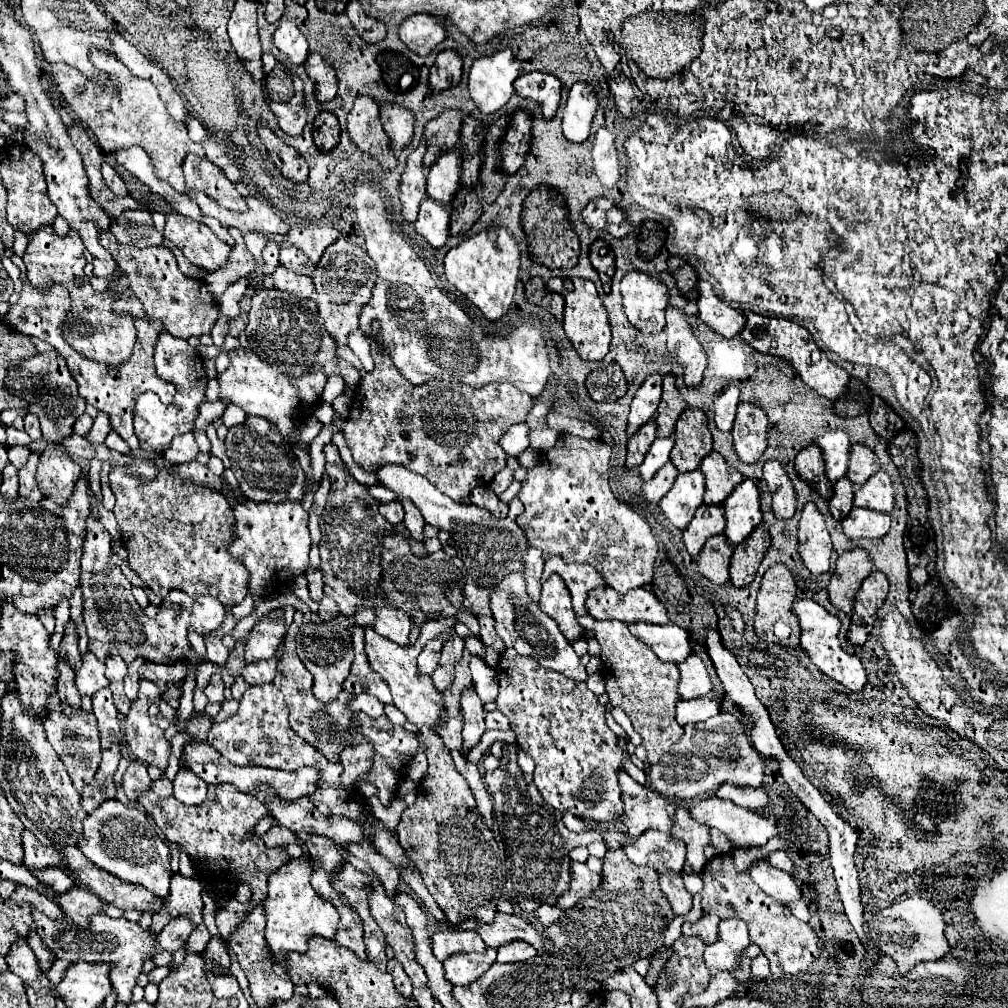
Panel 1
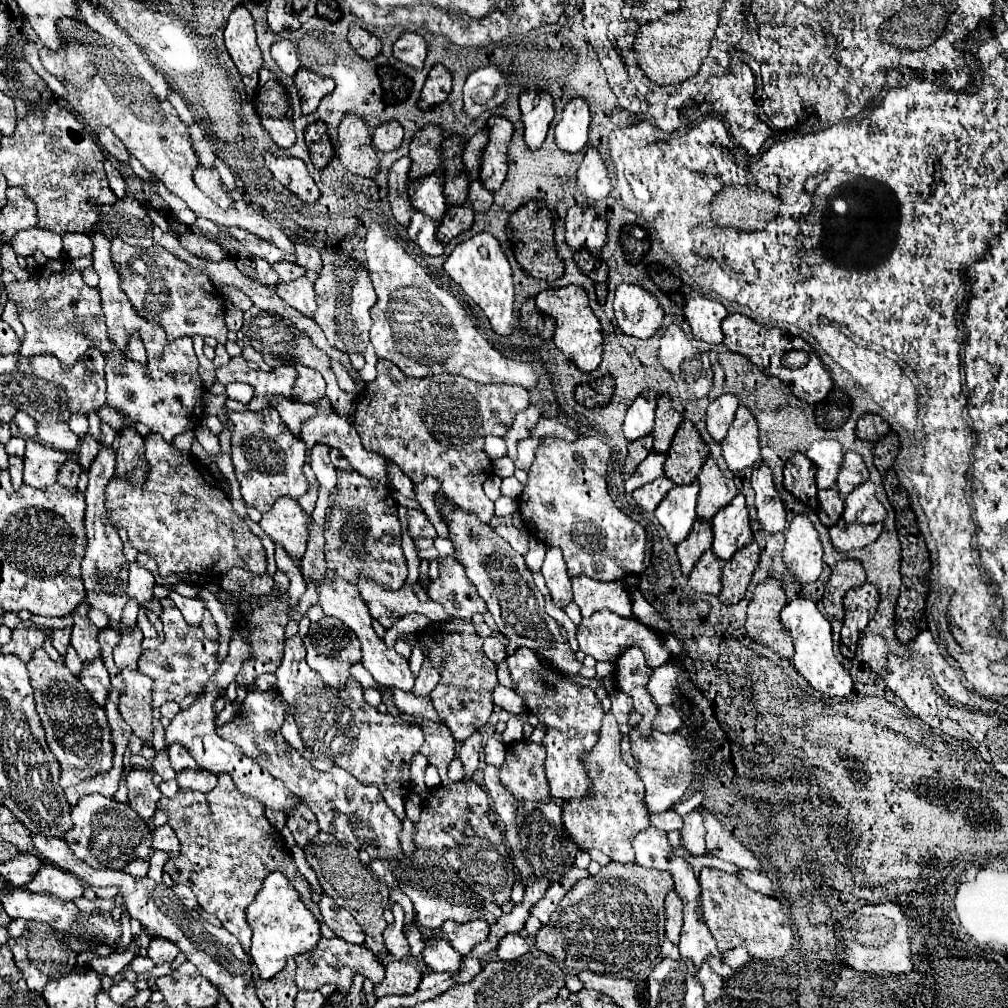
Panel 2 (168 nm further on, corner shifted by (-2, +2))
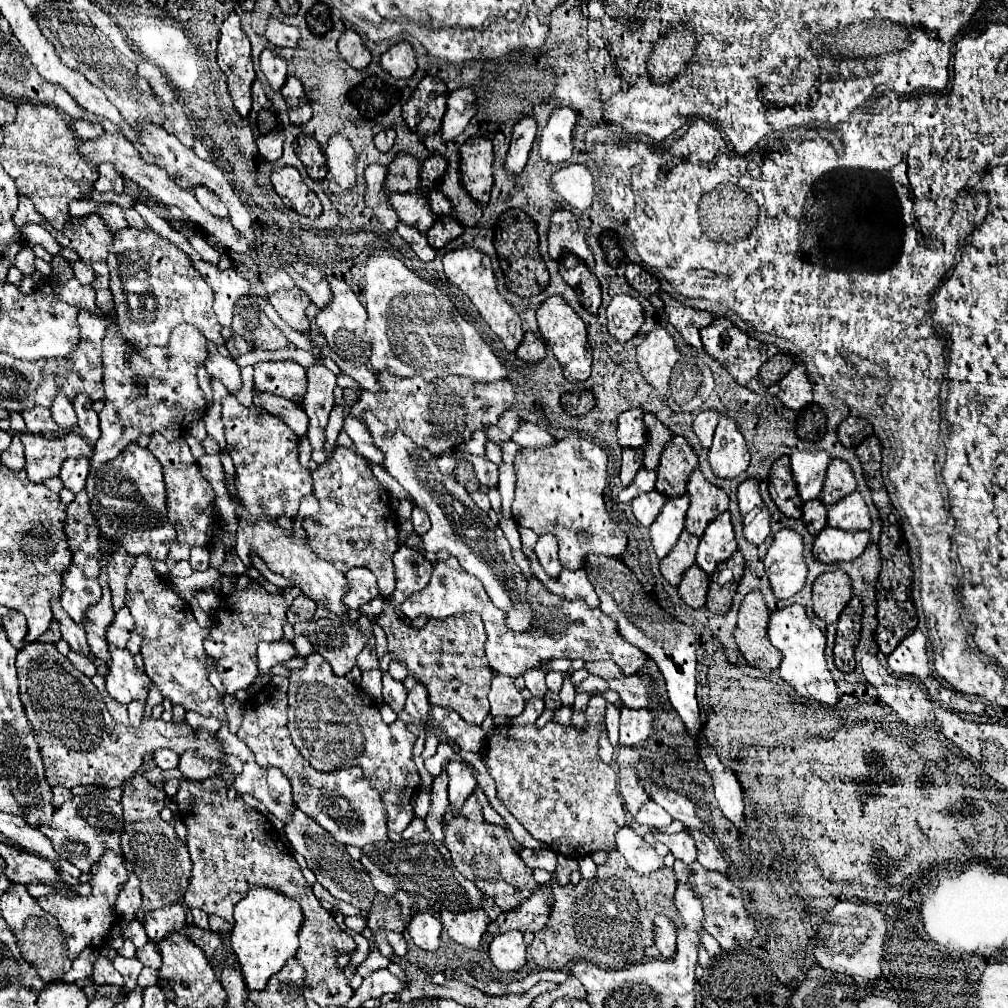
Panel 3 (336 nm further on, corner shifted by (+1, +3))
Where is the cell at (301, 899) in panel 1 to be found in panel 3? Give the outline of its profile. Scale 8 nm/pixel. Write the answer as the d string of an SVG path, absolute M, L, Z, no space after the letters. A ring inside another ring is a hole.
M253 887L235 905L235 927L231 931L231 945L239 959L243 979L249 991L263 991L269 977L279 973L283 965L297 953L297 933L303 923L301 907L293 899L267 889Z

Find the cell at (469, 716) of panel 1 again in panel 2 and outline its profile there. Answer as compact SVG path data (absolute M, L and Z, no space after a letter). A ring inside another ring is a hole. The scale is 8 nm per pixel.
M474 732L470 738L466 738L460 746L460 760L464 764L464 770L468 772L468 778L472 778L472 774L478 770L478 756L480 756L480 750L482 750L482 732Z

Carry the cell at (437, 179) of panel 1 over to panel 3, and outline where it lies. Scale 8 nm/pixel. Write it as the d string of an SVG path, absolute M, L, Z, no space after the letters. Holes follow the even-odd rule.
M421 191L417 193L393 193L389 197L391 207L397 211L399 221L427 233L431 223L435 221L435 217L431 215L431 209L427 207L427 199L421 195Z

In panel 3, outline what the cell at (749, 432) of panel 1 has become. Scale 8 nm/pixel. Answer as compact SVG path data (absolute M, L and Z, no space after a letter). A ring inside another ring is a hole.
M721 417L713 445L709 449L709 465L719 479L735 479L749 467L749 451L737 423Z

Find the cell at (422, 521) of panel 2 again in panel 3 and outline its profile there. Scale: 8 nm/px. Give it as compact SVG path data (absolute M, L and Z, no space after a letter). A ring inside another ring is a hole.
M415 507L415 509L413 509L413 513L411 513L411 521L413 521L415 531L417 531L419 535L423 535L423 533L429 531L429 515L427 515L421 507Z

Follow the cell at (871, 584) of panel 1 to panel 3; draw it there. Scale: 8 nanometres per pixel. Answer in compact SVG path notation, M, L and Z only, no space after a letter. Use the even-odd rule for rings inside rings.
M853 597L845 607L843 615L839 615L833 657L835 657L835 667L843 673L851 673L855 669L853 651L857 647L859 631L861 631L861 611L863 611L861 599Z

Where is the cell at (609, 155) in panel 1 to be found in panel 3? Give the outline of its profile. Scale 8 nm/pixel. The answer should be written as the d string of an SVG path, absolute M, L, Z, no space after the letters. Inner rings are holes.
M567 165L559 171L553 173L551 177L551 187L563 197L568 204L566 209L573 213L581 213L591 205L595 185L593 185L593 175L585 165Z

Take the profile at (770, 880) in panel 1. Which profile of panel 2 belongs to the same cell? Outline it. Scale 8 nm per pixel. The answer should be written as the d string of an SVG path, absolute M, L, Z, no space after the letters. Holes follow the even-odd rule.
M710 812L704 814L704 826L706 826L706 850L712 856L718 856L726 862L736 864L738 868L746 868L758 874L768 874L762 866L762 860L750 852L730 830L726 830Z

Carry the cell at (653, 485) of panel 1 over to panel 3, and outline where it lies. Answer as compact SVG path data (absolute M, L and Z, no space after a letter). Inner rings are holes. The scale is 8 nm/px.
M659 491L643 493L643 495L639 495L639 497L635 497L635 499L631 501L633 515L637 517L637 521L639 521L643 527L649 527L649 525L653 523L653 519L661 513L665 501L667 501L667 497L661 495Z

